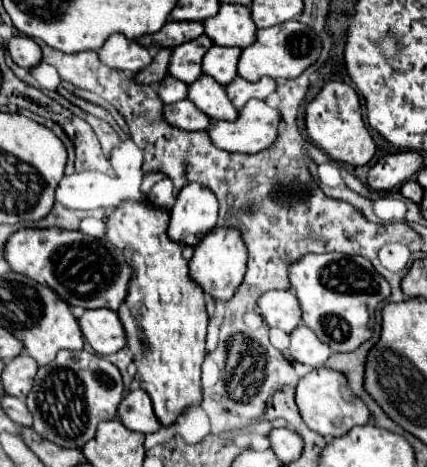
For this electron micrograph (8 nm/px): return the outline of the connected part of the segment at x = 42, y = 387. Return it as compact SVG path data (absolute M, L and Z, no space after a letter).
M61 350L53 362L37 370L27 408L33 414L33 430L45 440L79 450L95 436L99 422L113 420L123 400L123 380L111 362L85 350Z

